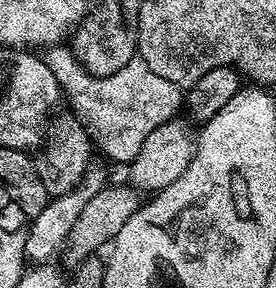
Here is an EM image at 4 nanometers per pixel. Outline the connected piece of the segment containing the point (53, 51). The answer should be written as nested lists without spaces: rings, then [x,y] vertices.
[[[58,44],[48,47],[43,57],[47,68],[55,74],[62,95],[73,105],[72,113],[86,127],[94,128],[97,138],[101,141],[104,154],[115,162],[128,164],[139,154],[146,137],[159,126],[160,123],[170,121],[177,108],[182,107],[183,96],[180,87],[160,78],[147,78],[149,90],[155,92],[151,96],[133,96],[133,64],[129,68],[123,66],[118,72],[107,77],[96,77],[88,74],[76,58],[68,45]]]

